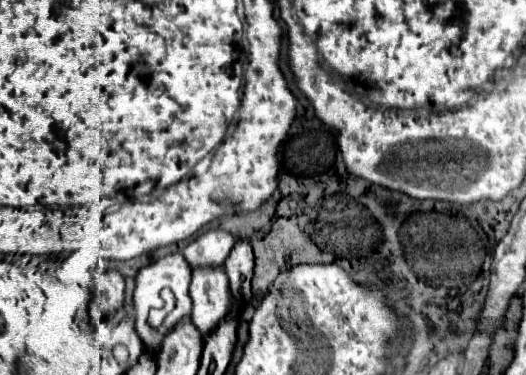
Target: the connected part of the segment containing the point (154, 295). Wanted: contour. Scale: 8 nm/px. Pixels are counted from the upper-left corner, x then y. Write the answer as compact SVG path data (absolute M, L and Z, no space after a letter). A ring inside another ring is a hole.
M182 253L164 255L164 257L160 257L158 261L152 261L150 265L146 265L146 267L142 267L142 269L138 271L138 275L136 275L136 289L134 289L136 331L138 331L138 335L140 335L140 339L142 339L142 343L144 343L146 349L158 349L160 343L162 343L162 337L164 337L164 335L162 335L164 329L172 327L174 323L178 323L178 321L182 321L184 317L190 315L190 307L192 307L192 301L190 301L190 297L188 297L190 271L192 271L192 269L190 269L190 265L186 263L186 259L184 259ZM164 287L168 287L168 289L174 293L174 297L176 297L176 307L174 307L174 311L162 321L162 325L160 325L158 329L154 329L154 327L148 325L148 311L150 311L152 307L162 307L160 291L162 291Z

